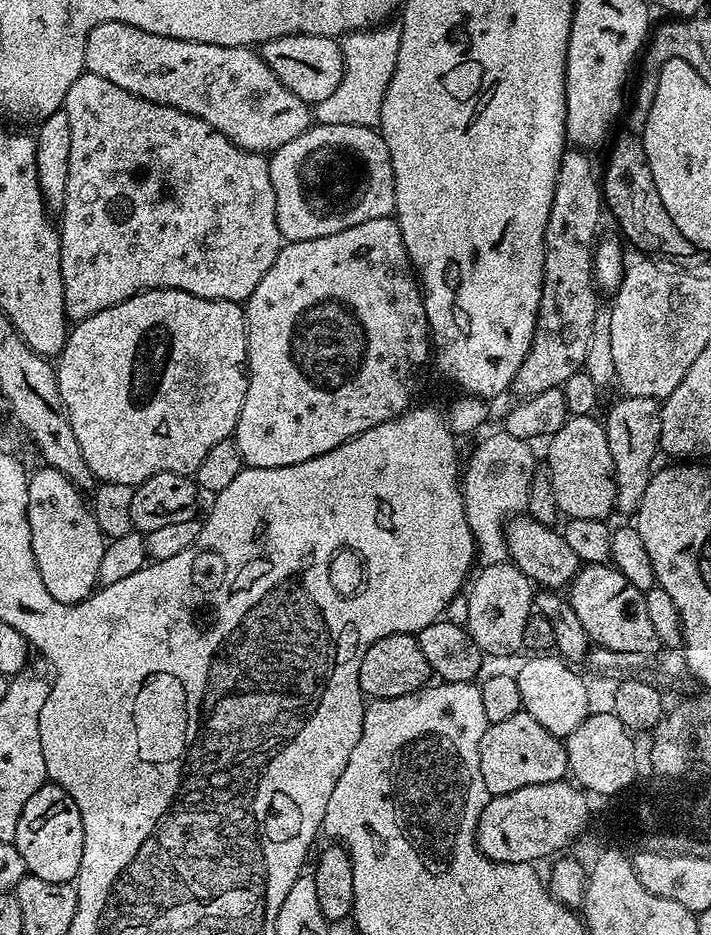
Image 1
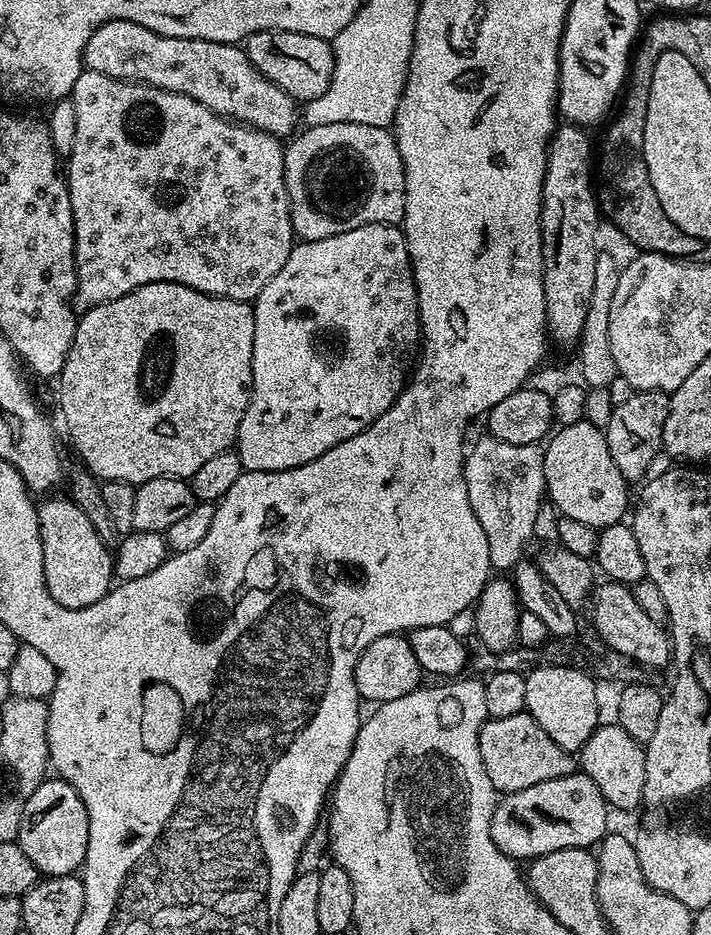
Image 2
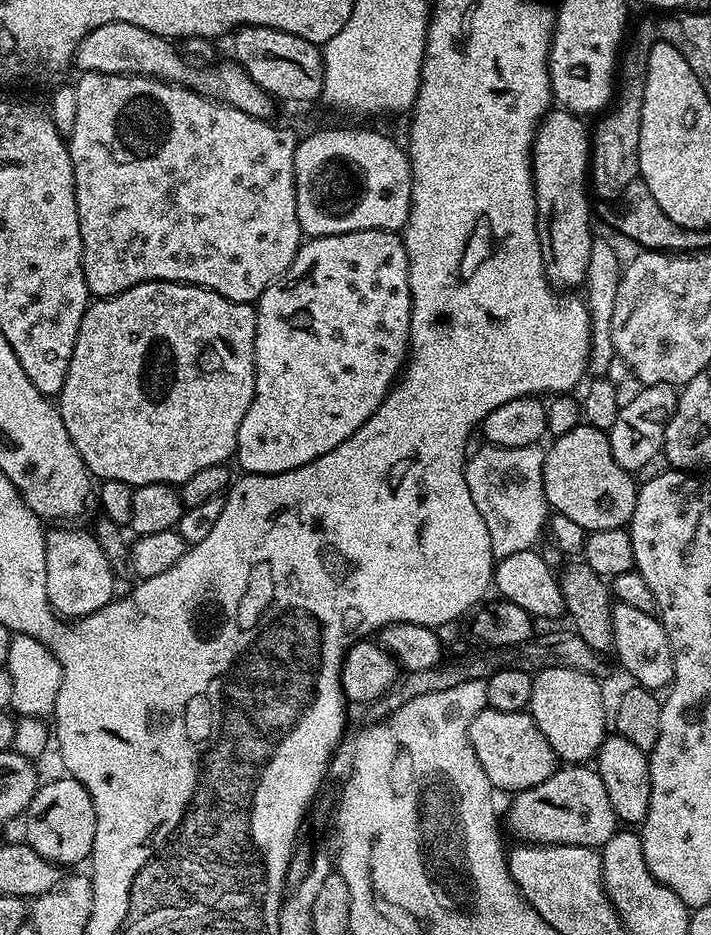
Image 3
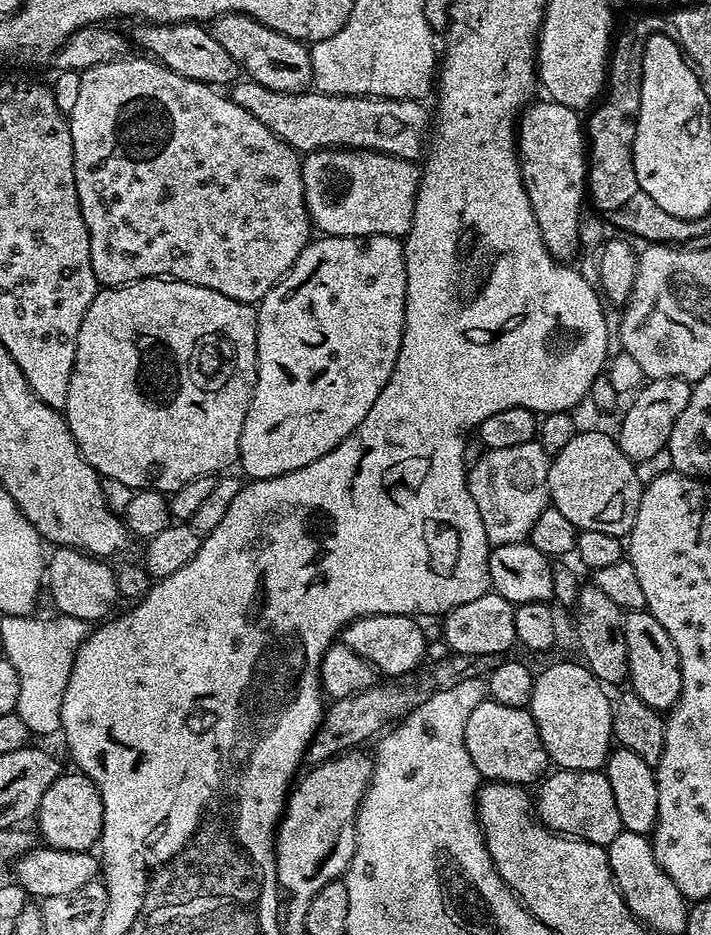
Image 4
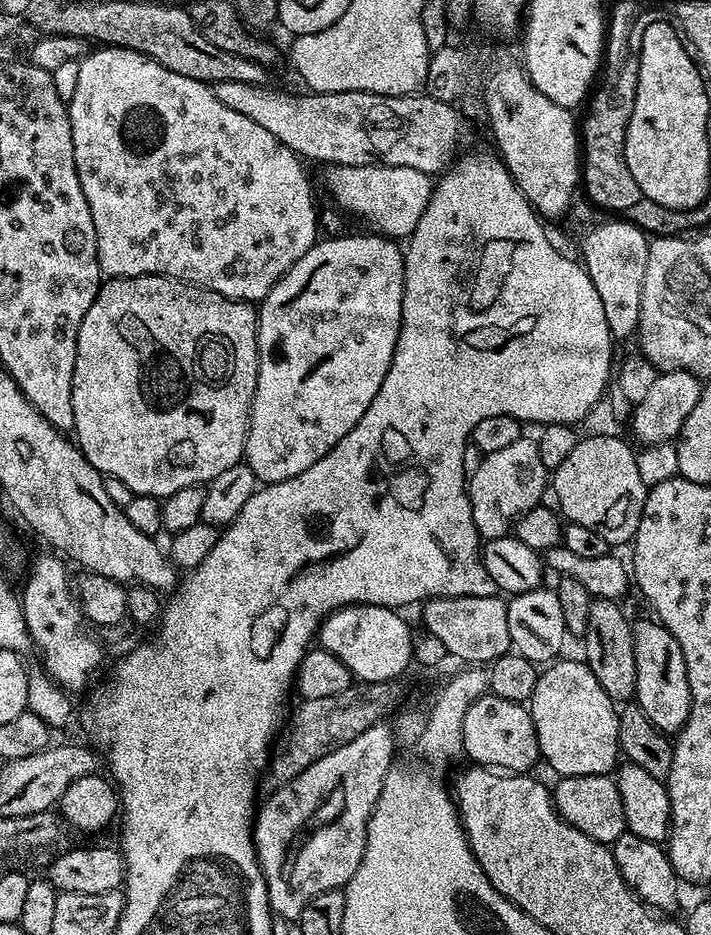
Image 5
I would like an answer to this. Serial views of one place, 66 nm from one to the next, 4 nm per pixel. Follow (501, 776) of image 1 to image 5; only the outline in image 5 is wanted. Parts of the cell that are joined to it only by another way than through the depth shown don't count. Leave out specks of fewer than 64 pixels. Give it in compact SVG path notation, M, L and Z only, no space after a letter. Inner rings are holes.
M491 694L479 696L470 710L466 710L466 722L462 722L462 738L464 756L472 759L469 761L476 766L503 770L508 774L528 774L542 760L531 711L524 704L515 704L506 698Z

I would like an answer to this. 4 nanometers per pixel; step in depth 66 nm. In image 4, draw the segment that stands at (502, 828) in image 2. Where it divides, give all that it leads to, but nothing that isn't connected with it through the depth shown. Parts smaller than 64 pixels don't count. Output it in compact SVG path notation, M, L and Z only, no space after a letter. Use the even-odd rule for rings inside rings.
M569 768L556 770L545 775L536 790L534 811L540 823L545 824L550 831L605 846L614 842L614 838L618 838L622 830L622 818L618 818L614 790L610 790L610 782L603 771L583 772Z

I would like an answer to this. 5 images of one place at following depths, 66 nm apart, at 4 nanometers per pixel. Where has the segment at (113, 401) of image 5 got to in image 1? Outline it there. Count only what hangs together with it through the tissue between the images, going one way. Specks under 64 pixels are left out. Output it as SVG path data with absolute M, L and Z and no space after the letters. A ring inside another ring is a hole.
M173 288L147 289L139 292L137 296L126 298L90 318L79 321L69 331L68 340L54 364L58 390L68 411L70 426L74 426L74 438L78 438L82 458L86 458L86 466L90 466L97 481L105 484L122 482L133 486L146 482L146 478L159 472L173 472L183 476L195 474L198 466L202 466L202 458L206 458L206 454L210 454L210 450L214 450L218 442L229 439L235 433L236 423L242 414L242 402L246 402L247 366L248 320L244 316L244 308L235 300L198 298L194 294L186 294Z

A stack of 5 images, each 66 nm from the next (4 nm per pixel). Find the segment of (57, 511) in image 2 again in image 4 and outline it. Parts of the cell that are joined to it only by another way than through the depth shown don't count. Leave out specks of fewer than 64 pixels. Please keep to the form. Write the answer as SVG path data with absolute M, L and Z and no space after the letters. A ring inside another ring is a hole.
M57 547L46 560L46 588L52 591L52 600L64 616L72 620L100 622L113 615L116 600L121 599L116 585L116 574L103 559L80 552L77 548Z

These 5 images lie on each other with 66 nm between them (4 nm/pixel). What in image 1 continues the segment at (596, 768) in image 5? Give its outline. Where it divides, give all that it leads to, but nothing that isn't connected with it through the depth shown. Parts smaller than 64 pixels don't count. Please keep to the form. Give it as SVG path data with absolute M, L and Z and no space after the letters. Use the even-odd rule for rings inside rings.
M532 654L529 660L515 673L518 690L522 694L523 711L534 718L550 734L567 738L590 715L588 708L588 688L580 676L575 676L573 669L556 654Z

